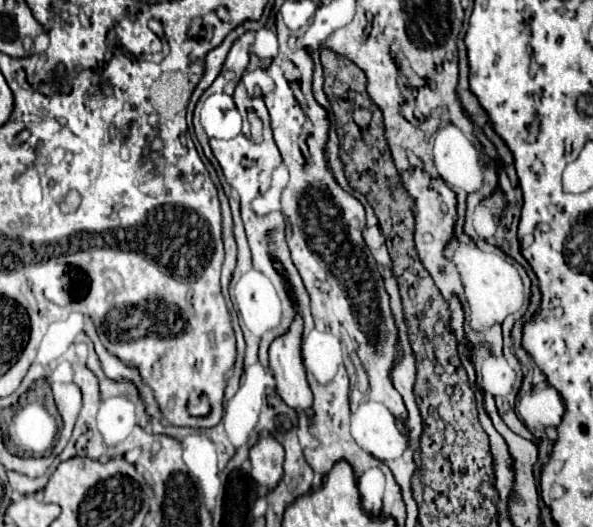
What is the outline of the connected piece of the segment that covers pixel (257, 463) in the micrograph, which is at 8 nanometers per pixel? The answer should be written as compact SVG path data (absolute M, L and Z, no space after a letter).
M261 436L259 442L251 448L251 478L265 486L267 490L277 488L283 480L283 452L281 444L271 436Z

